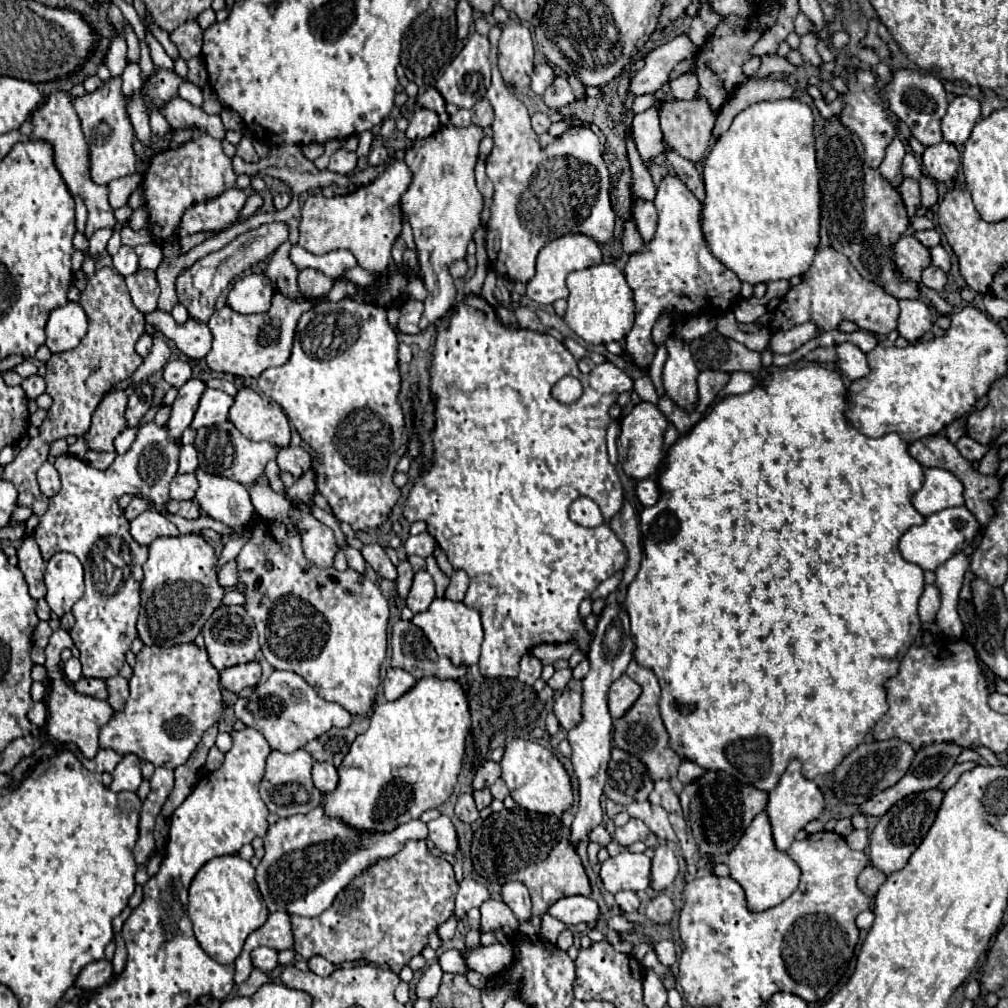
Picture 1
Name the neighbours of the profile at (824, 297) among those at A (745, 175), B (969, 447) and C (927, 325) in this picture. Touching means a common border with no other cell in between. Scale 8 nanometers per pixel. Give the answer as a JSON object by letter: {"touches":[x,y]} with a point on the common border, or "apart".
{"A":{"touches":[812,261]},"B":"apart","C":{"touches":[898,314]}}

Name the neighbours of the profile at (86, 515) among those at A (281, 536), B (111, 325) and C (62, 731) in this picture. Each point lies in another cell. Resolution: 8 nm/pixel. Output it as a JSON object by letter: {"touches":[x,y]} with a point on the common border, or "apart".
{"A":"apart","B":{"touches":[47,507]},"C":{"touches":[71,637]}}

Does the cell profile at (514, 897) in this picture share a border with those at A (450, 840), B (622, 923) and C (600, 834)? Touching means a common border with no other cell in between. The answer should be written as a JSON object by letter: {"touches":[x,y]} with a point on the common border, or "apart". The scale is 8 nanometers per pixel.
{"A":"apart","B":"apart","C":"apart"}

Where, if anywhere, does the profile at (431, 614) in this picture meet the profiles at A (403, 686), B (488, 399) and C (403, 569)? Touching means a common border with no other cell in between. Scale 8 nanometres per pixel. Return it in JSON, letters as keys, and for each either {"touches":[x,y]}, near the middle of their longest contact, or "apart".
{"A":"apart","B":{"touches":[481,625]},"C":"apart"}

